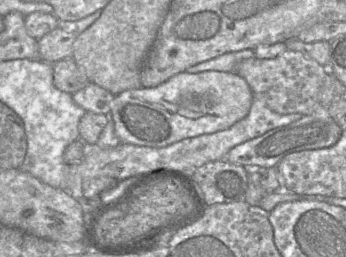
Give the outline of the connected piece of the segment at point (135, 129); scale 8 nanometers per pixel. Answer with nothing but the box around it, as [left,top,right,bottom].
[110,71,253,147]

